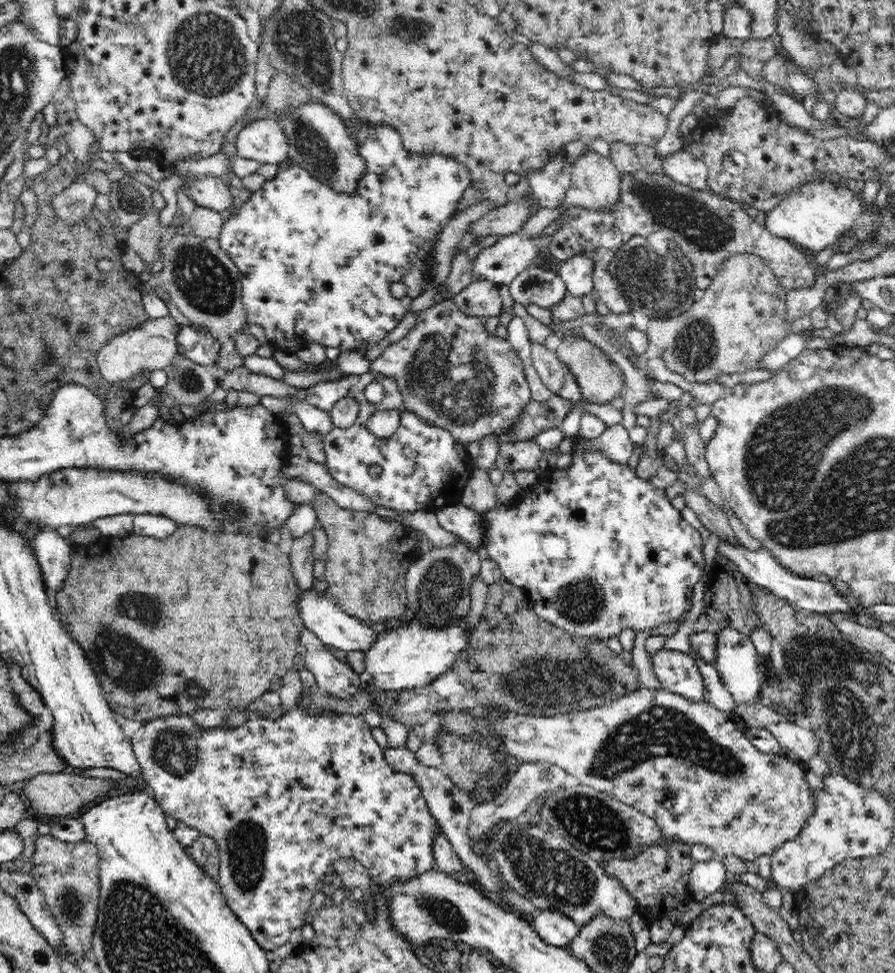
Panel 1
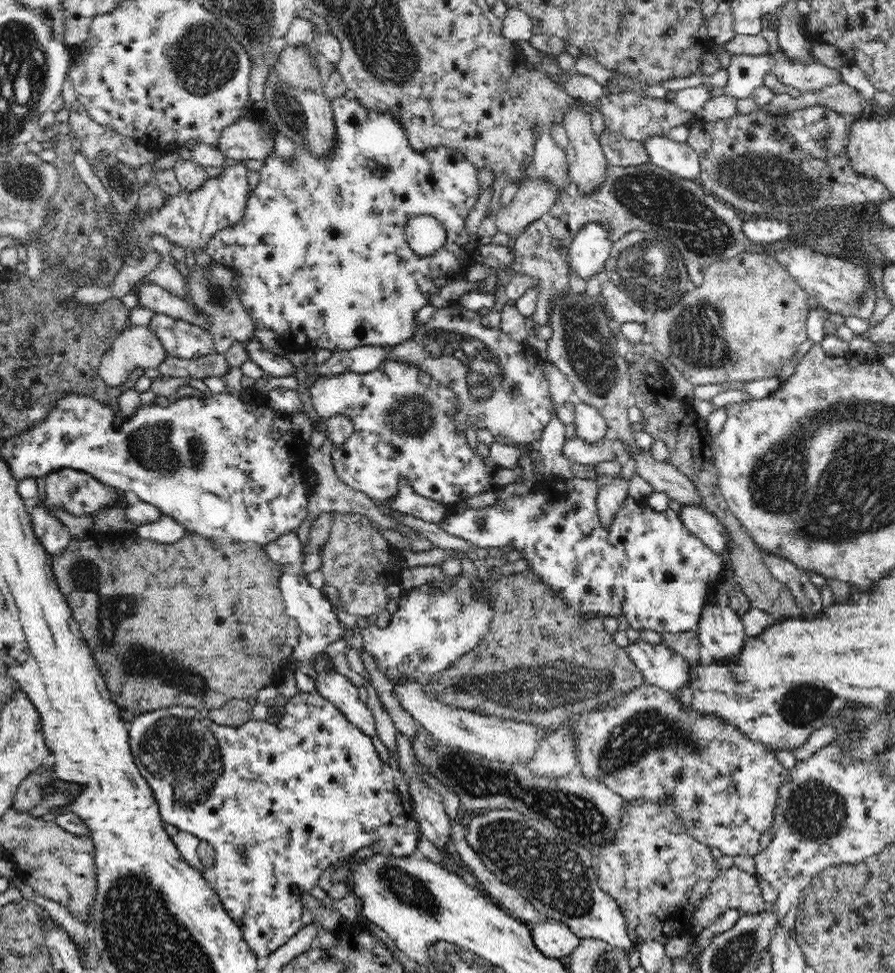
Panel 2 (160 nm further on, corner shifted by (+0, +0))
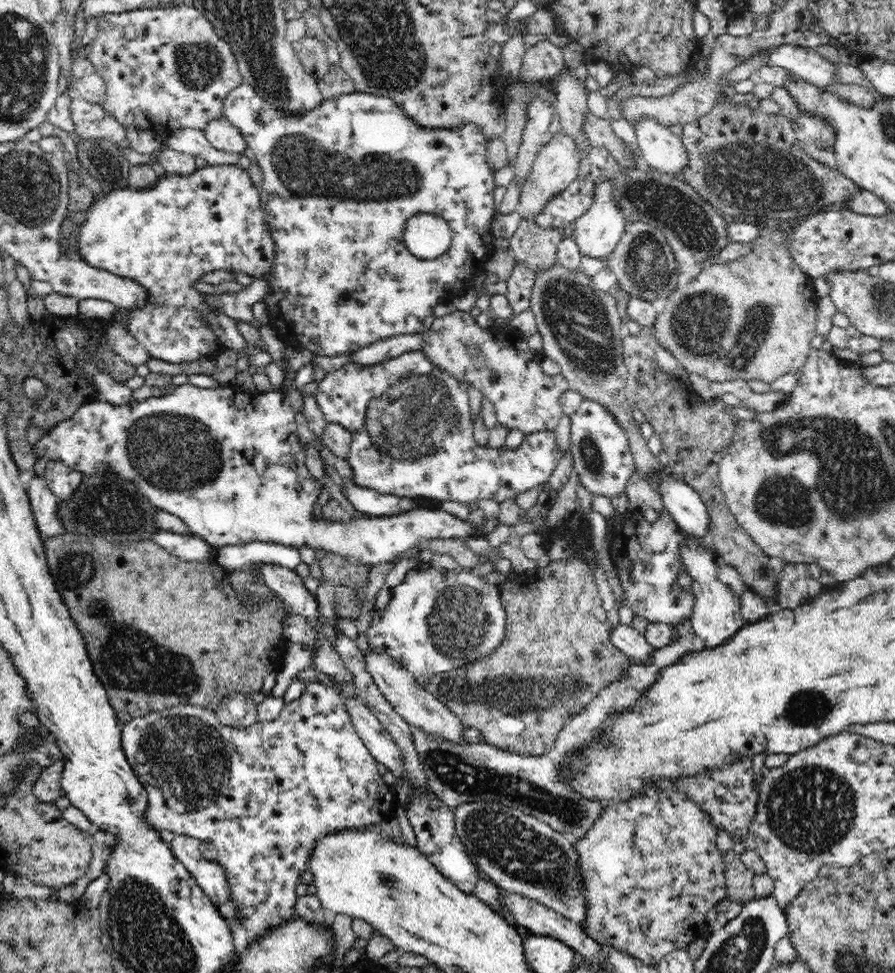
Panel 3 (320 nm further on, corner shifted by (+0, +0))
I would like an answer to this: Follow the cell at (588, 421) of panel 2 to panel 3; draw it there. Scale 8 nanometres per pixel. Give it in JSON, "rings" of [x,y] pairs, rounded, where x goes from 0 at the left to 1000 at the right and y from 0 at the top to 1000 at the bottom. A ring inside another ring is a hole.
{"rings":[[[651,410],[644,423],[638,428],[638,464],[640,471],[639,485],[646,487],[649,495],[665,510],[686,512],[697,508],[699,495],[711,484],[711,478],[699,443],[673,414]]]}

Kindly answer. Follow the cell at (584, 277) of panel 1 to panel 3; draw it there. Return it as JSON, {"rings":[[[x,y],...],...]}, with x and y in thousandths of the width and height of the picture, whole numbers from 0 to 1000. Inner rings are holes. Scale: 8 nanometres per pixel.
{"rings":[[[673,188],[668,189],[664,196],[663,212],[639,229],[636,238],[644,248],[650,263],[673,267],[673,265],[682,263],[687,257],[693,245],[695,245],[695,240],[698,238],[698,230],[699,225],[697,225],[697,221],[693,217],[693,212],[686,206],[686,200],[683,199],[683,189]]]}

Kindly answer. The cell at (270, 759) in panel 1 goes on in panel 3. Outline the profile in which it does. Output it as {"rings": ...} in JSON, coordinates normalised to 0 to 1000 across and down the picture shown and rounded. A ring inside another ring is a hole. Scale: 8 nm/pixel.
{"rings":[[[355,699],[341,702],[339,713],[331,719],[320,723],[313,736],[304,742],[288,742],[275,748],[261,748],[250,745],[247,738],[240,732],[216,725],[200,725],[185,730],[171,730],[159,737],[151,737],[147,741],[135,744],[135,766],[154,799],[158,807],[163,811],[165,826],[162,835],[163,845],[179,853],[190,853],[196,858],[203,857],[225,864],[236,864],[242,874],[242,885],[248,889],[253,897],[254,911],[257,912],[257,925],[265,929],[267,952],[276,956],[277,968],[287,969],[293,961],[304,956],[309,956],[315,949],[322,949],[330,939],[328,928],[331,927],[331,910],[337,906],[335,897],[343,894],[344,884],[349,880],[352,865],[371,854],[387,854],[406,852],[418,845],[440,841],[438,832],[444,828],[445,822],[438,816],[438,809],[434,805],[422,804],[427,798],[422,795],[422,782],[413,775],[412,769],[406,764],[401,754],[393,745],[391,734],[388,732],[387,723],[378,709],[371,709],[366,715],[363,704]]]}

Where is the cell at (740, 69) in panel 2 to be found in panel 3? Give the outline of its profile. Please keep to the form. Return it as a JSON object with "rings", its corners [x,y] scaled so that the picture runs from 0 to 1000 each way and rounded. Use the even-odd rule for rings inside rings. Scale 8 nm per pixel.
{"rings":[[[872,45],[865,48],[855,68],[882,72],[887,78],[902,82],[913,89],[934,85],[934,67],[925,64],[911,49]]]}

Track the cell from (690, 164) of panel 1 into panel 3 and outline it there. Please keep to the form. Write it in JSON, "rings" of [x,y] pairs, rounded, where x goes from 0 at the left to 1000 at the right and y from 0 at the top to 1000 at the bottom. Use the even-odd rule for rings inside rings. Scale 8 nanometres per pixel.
{"rings":[[[717,121],[708,127],[714,153],[718,158],[718,166],[737,178],[754,181],[769,171],[769,157],[762,144],[751,138],[737,125],[728,121]]]}

